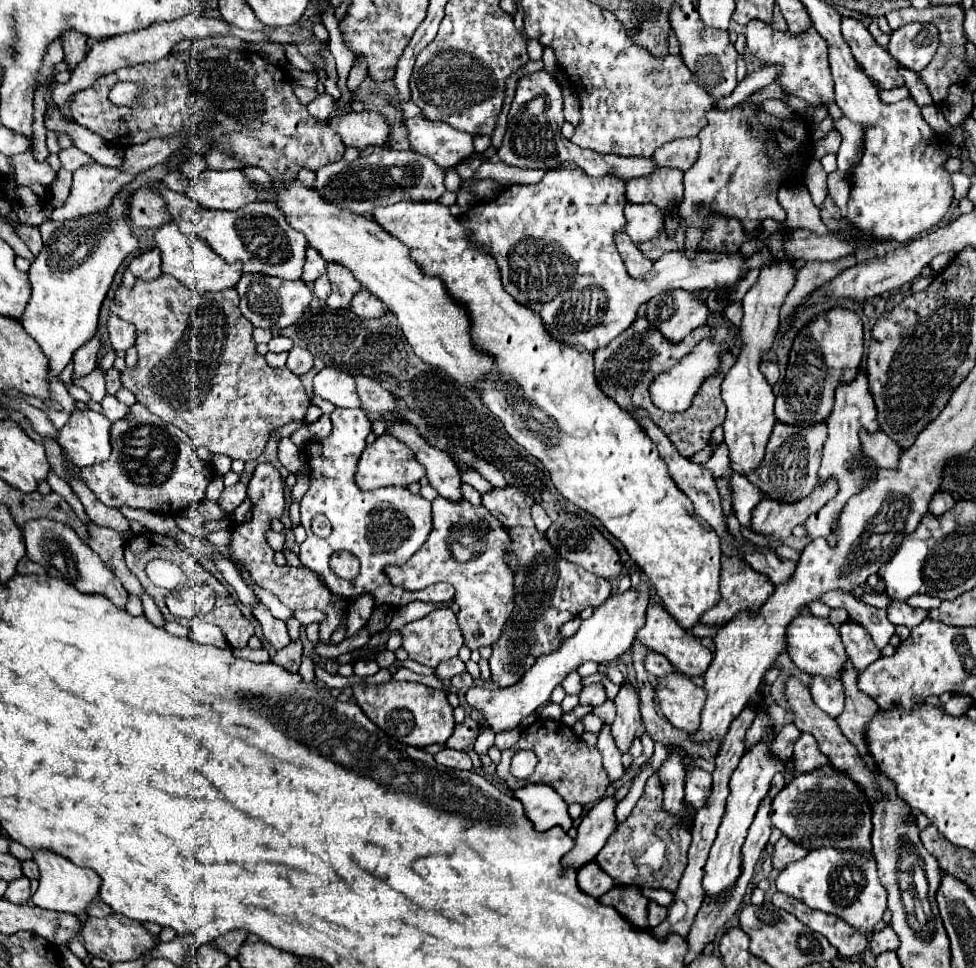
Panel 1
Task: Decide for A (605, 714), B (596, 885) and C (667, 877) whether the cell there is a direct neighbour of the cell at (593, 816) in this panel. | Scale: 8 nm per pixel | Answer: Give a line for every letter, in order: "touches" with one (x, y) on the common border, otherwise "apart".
A: apart
B: touches (585, 864)
C: touches (606, 842)

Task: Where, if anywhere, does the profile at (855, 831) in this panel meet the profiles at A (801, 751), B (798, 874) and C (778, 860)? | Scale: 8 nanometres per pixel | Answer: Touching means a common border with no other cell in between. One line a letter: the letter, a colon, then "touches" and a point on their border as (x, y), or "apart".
A: touches (812, 769)
B: touches (841, 851)
C: touches (796, 843)

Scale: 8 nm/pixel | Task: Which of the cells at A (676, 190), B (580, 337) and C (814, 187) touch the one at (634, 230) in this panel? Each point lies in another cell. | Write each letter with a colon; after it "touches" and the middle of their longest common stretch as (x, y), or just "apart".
A: touches (646, 202)
B: touches (624, 216)
C: apart

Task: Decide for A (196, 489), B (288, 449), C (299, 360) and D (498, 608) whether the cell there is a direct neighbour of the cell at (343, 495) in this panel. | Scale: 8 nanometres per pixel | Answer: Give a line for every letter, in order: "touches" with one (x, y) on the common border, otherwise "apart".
A: apart
B: touches (303, 455)
C: apart
D: touches (410, 557)

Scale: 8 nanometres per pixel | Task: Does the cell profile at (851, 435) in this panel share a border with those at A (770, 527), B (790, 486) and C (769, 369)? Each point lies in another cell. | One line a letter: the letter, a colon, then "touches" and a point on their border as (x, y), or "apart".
A: touches (830, 499)
B: touches (822, 449)
C: apart

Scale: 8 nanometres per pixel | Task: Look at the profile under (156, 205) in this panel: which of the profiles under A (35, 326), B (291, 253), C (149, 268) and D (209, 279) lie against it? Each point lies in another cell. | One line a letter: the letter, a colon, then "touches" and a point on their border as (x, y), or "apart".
A: touches (129, 209)
B: touches (166, 205)
C: apart
D: touches (162, 224)

